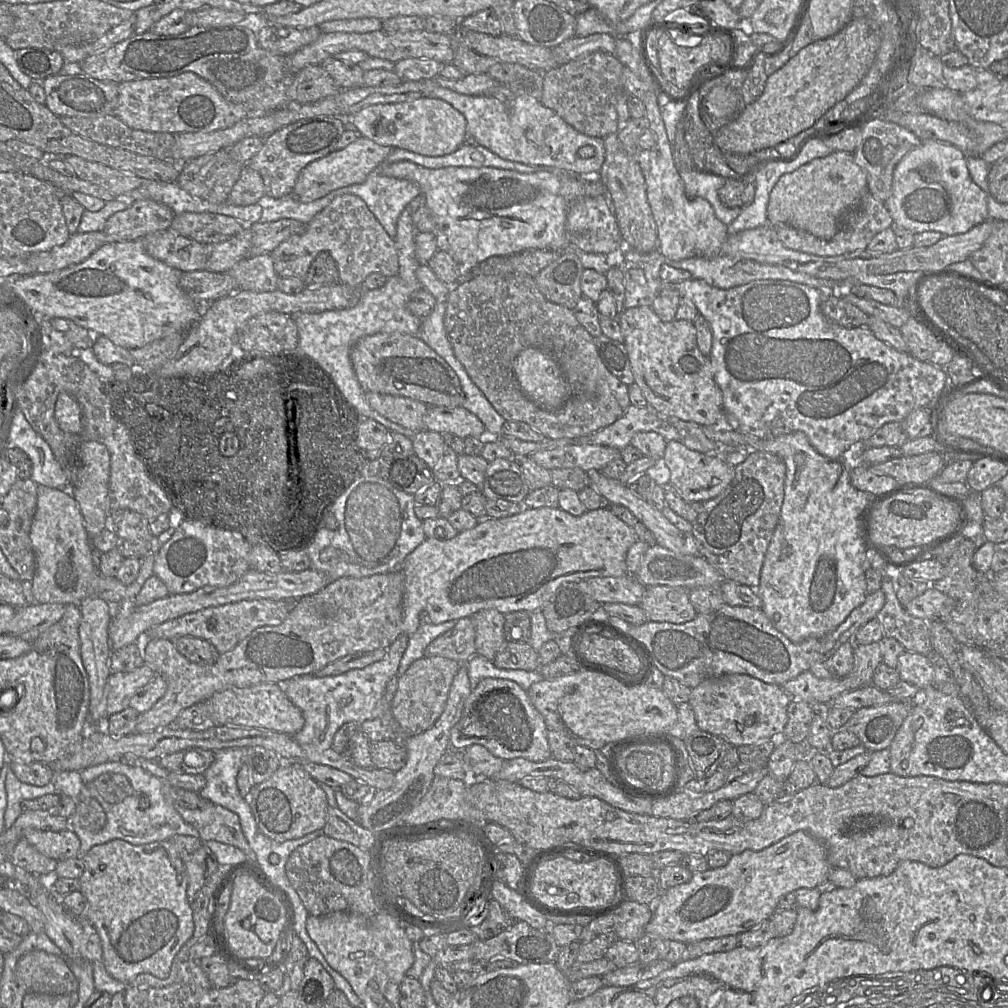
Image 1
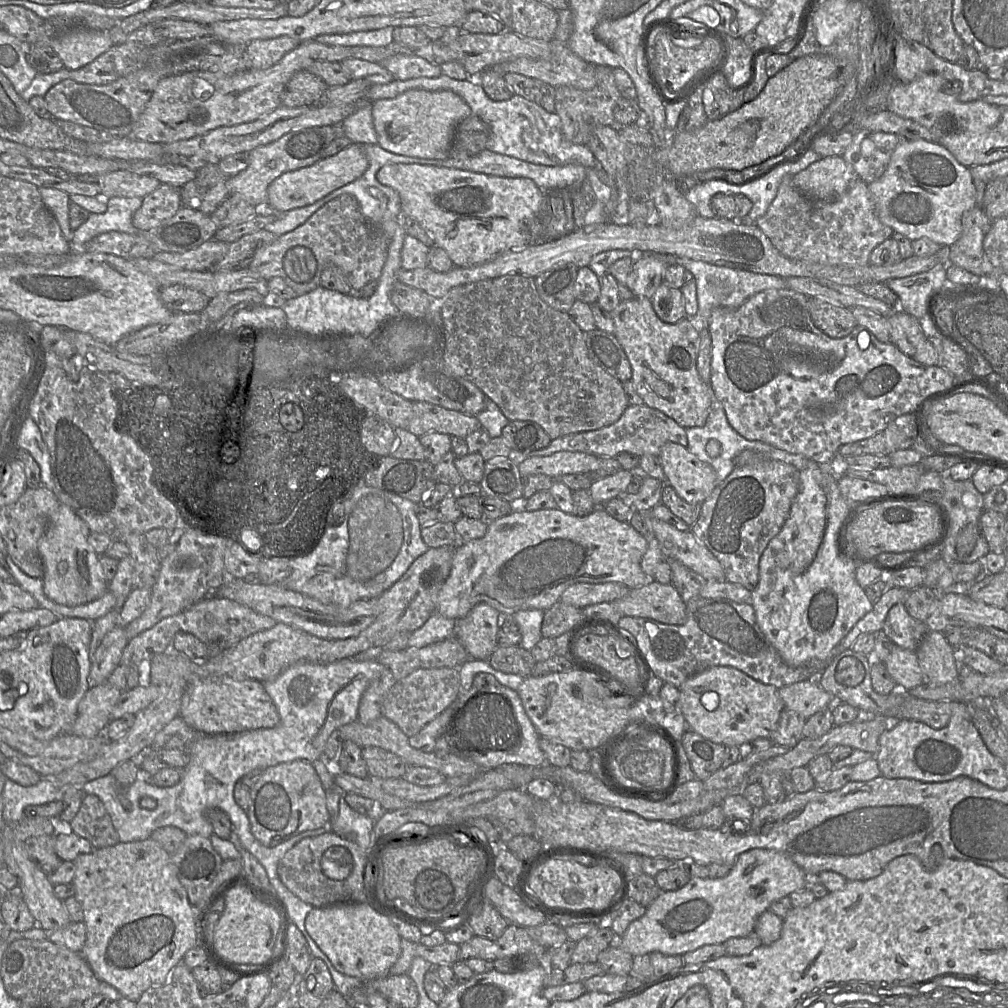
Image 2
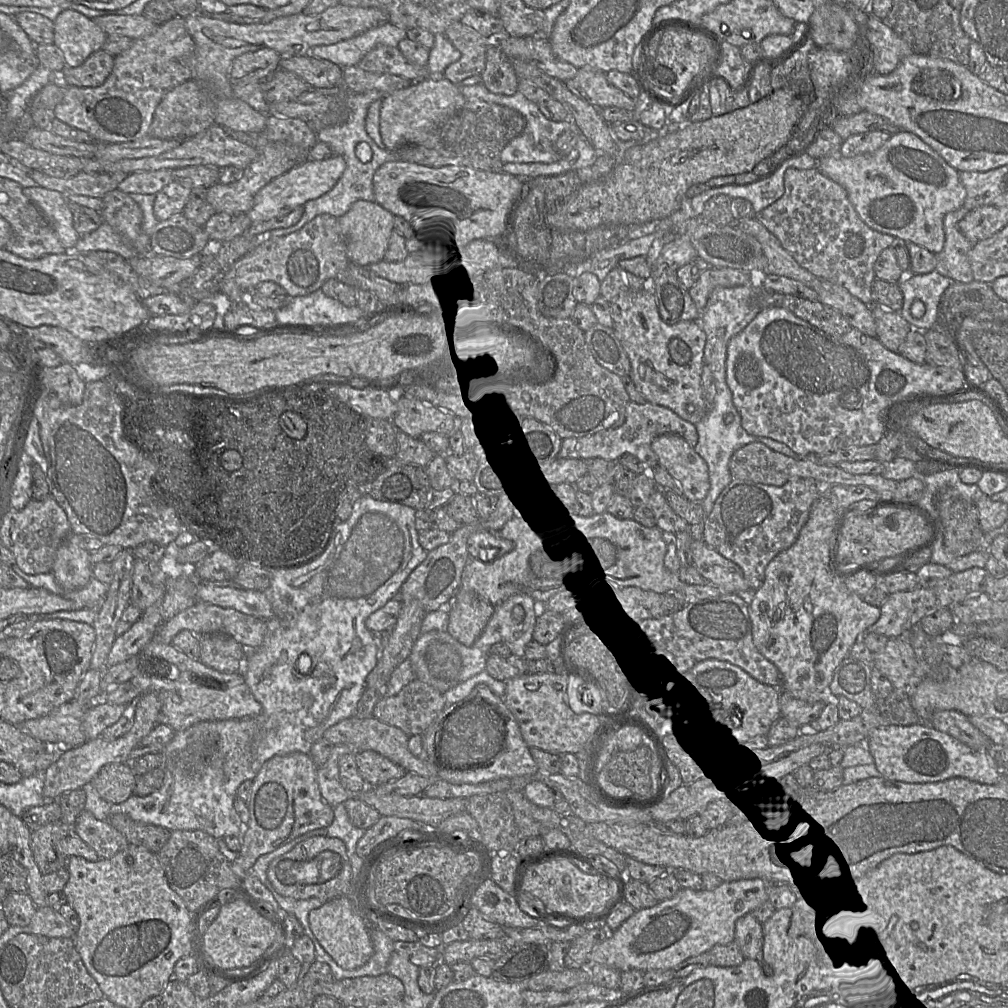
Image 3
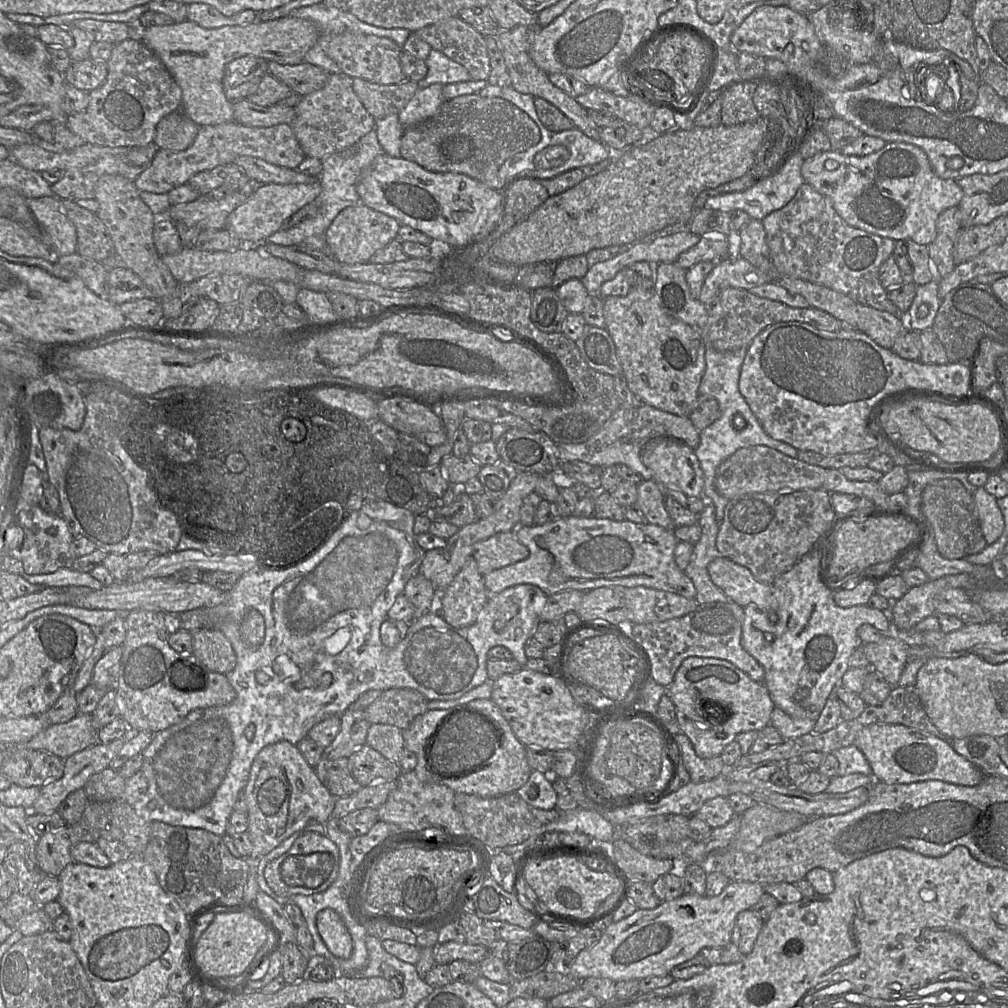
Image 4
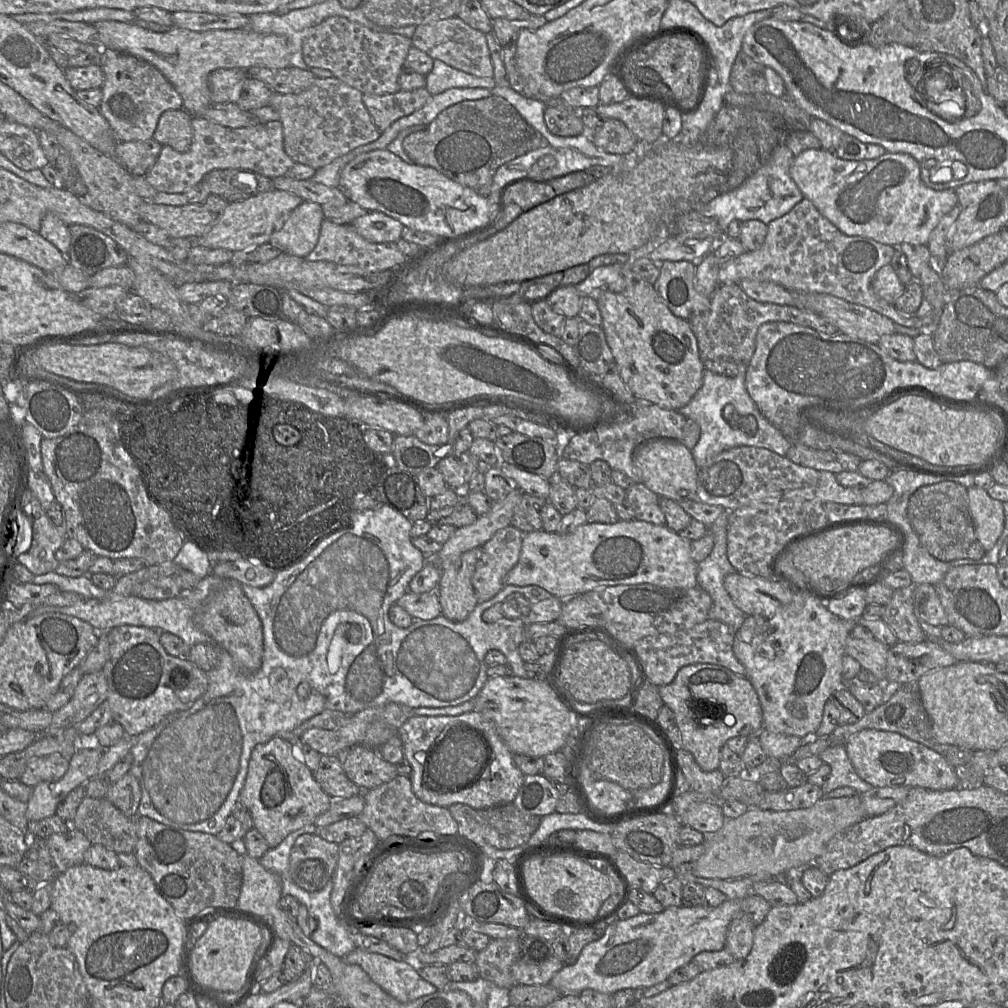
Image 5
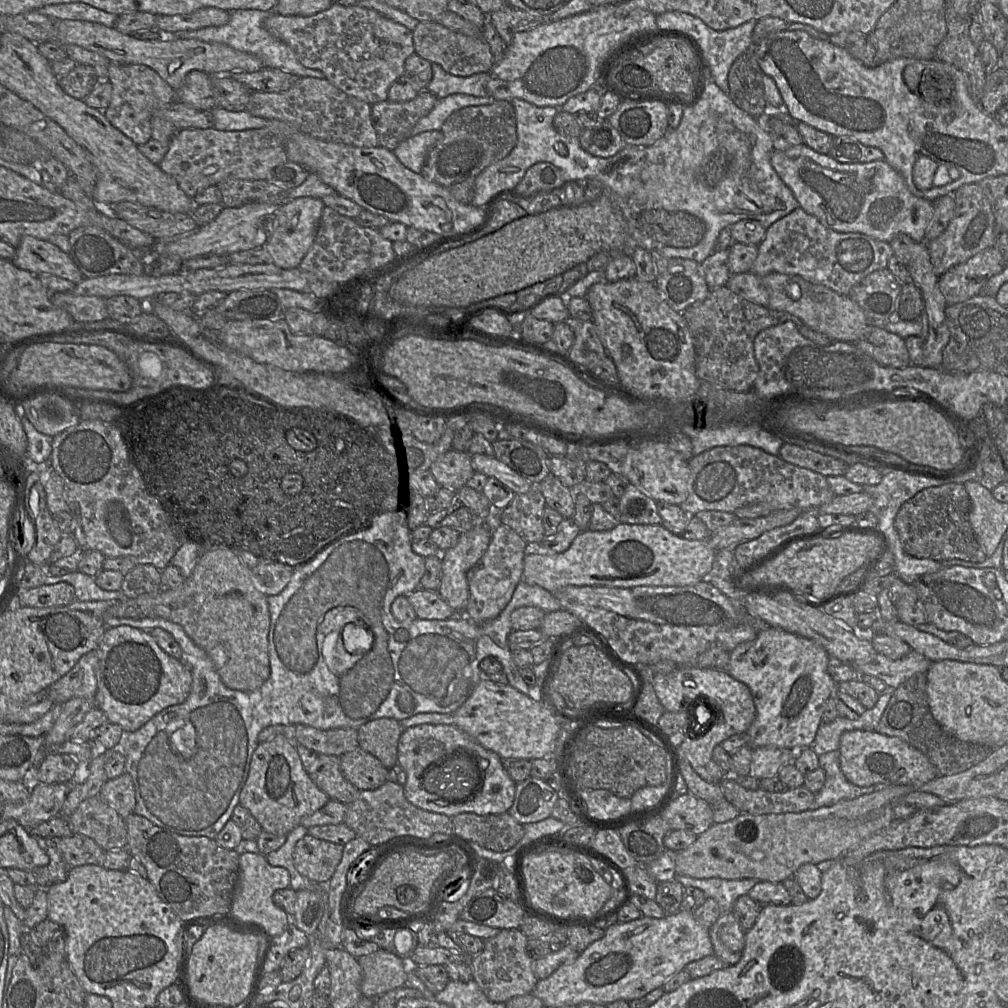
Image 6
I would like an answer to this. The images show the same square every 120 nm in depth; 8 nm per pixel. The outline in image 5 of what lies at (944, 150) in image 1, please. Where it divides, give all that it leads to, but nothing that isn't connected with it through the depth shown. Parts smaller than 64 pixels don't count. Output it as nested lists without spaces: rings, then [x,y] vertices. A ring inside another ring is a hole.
[[[808,149],[794,157],[790,166],[789,173],[793,181],[803,194],[803,197],[812,202],[818,211],[835,225],[842,233],[848,236],[862,236],[871,238],[879,243],[898,247],[901,243],[910,243],[912,245],[927,245],[929,236],[933,229],[938,225],[941,218],[958,204],[958,197],[953,189],[934,190],[926,186],[920,177],[920,164],[909,154],[885,152],[878,158],[865,160],[844,160],[838,158],[834,152],[823,149]]]

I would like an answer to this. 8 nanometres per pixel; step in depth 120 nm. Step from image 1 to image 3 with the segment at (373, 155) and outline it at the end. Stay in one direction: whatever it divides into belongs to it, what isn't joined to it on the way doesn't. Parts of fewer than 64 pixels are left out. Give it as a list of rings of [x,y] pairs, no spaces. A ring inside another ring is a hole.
[[[334,155],[325,161],[306,161],[294,167],[257,193],[253,206],[247,213],[251,223],[260,223],[274,218],[285,217],[304,207],[307,203],[323,197],[339,182],[345,169],[346,161],[340,155]]]

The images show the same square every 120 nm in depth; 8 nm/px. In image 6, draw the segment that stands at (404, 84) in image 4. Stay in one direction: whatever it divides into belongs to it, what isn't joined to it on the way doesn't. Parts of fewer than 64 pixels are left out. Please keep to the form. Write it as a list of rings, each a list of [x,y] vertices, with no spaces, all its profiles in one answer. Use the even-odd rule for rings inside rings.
[[[423,90],[412,100],[392,102],[385,100],[371,106],[371,118],[379,146],[393,151],[402,141],[411,137],[415,124],[435,106],[438,98]]]

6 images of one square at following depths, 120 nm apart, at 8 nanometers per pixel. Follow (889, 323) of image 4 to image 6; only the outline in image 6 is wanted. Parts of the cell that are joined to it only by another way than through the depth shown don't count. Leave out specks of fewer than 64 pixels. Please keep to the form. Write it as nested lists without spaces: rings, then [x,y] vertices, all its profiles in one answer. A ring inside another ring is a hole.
[[[773,272],[761,276],[761,282],[769,294],[766,307],[798,317],[809,328],[827,335],[833,341],[854,343],[870,324],[862,308],[849,296],[811,283],[798,275]]]

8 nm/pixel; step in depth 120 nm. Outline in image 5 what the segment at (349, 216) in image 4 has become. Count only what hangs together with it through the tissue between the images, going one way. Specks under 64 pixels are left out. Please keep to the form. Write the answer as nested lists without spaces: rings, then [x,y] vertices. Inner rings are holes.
[[[378,211],[367,212],[350,225],[360,236],[373,243],[397,242],[404,228],[396,219]]]

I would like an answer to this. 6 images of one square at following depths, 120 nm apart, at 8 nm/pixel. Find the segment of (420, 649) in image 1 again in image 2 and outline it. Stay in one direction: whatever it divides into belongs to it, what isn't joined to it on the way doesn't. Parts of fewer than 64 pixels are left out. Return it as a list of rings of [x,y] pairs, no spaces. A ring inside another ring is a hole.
[[[434,612],[426,622],[414,630],[408,639],[408,648],[420,648],[454,635],[458,619]]]

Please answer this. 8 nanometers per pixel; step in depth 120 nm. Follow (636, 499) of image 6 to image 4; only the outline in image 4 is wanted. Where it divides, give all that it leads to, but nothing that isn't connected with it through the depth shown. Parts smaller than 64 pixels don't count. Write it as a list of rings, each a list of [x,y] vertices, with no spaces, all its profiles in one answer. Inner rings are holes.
[[[642,480],[637,485],[637,506],[647,523],[674,530],[673,521],[663,503],[662,487],[654,480]]]

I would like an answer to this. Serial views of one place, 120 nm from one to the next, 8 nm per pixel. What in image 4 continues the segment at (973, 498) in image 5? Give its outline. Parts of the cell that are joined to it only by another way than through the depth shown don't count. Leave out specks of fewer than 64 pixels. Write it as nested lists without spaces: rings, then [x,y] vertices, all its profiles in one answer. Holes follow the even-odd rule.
[[[978,487],[972,494],[979,526],[986,543],[993,544],[1004,529],[1004,517],[997,505],[997,498]]]

